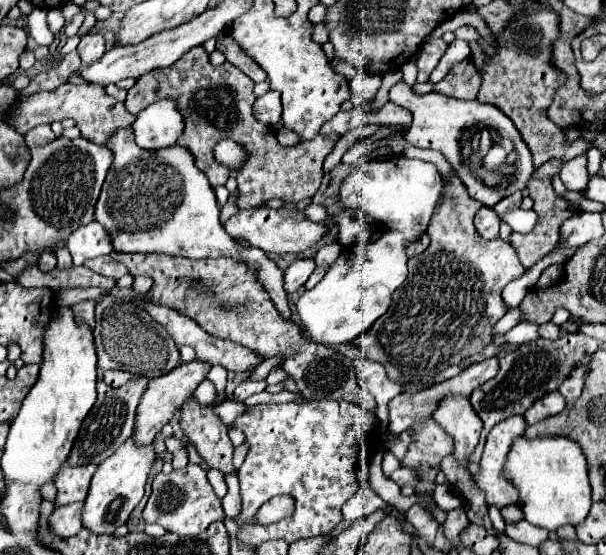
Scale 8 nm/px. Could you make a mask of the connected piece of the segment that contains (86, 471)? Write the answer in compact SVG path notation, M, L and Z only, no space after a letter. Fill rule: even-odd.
M94 464L86 466L62 466L54 478L56 486L56 506L82 502L88 494L88 484L92 480L92 474L96 472Z

